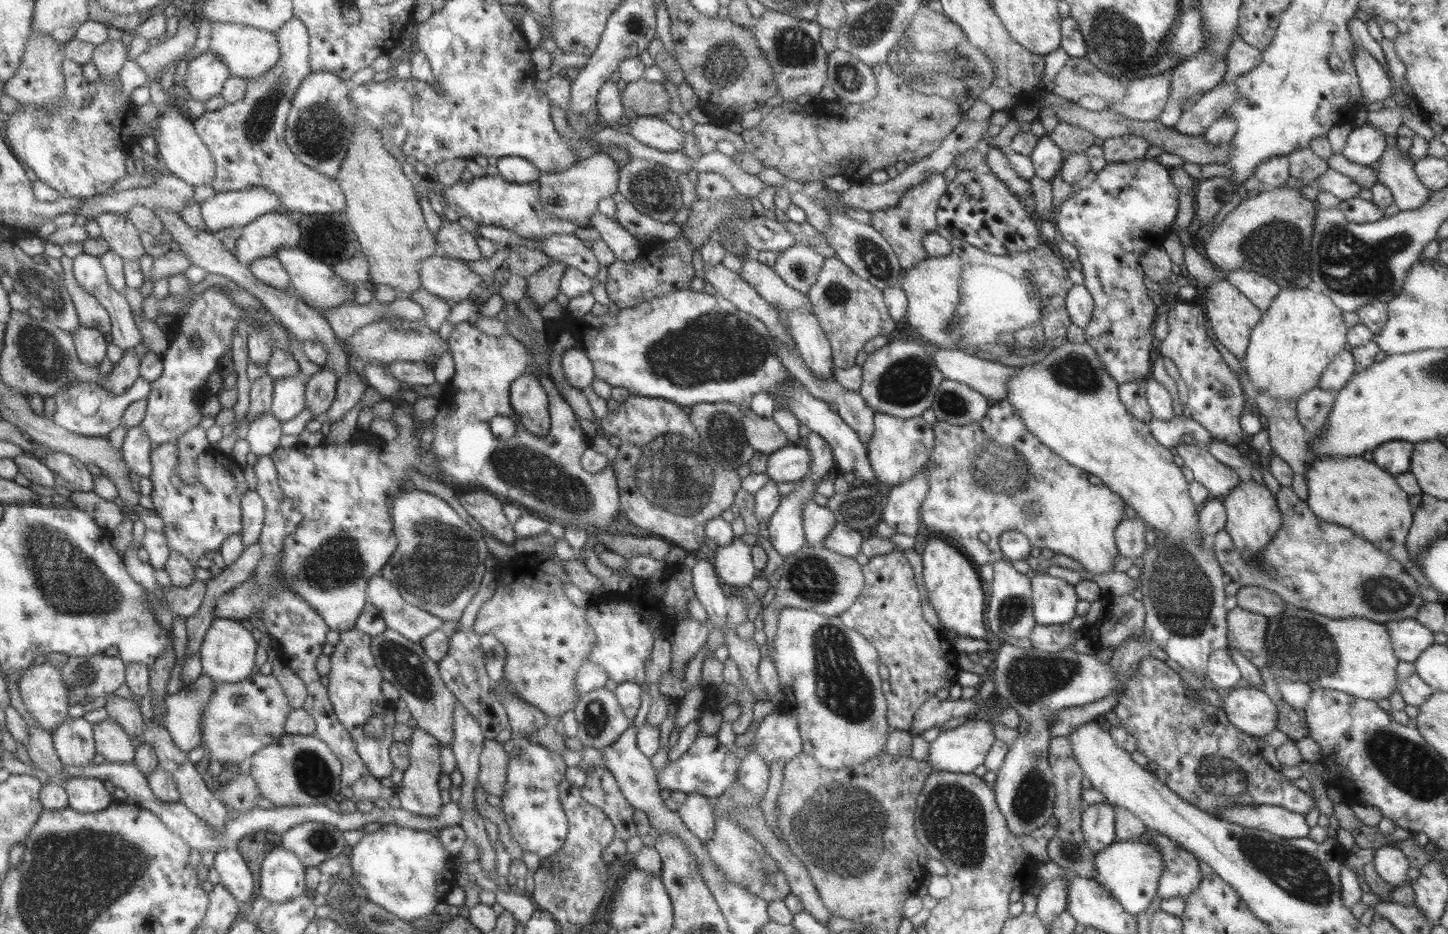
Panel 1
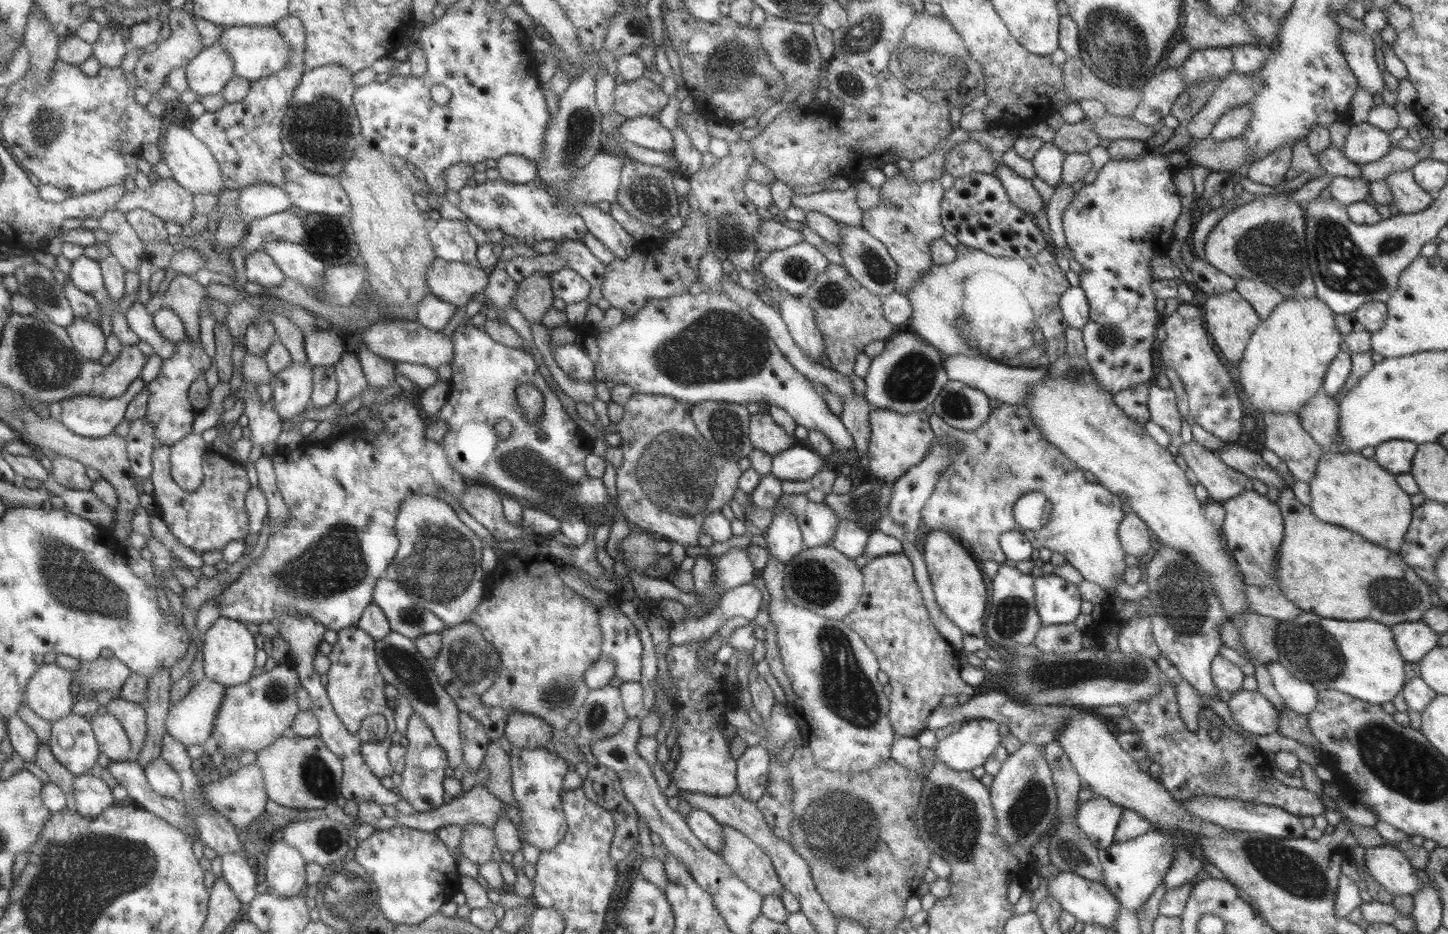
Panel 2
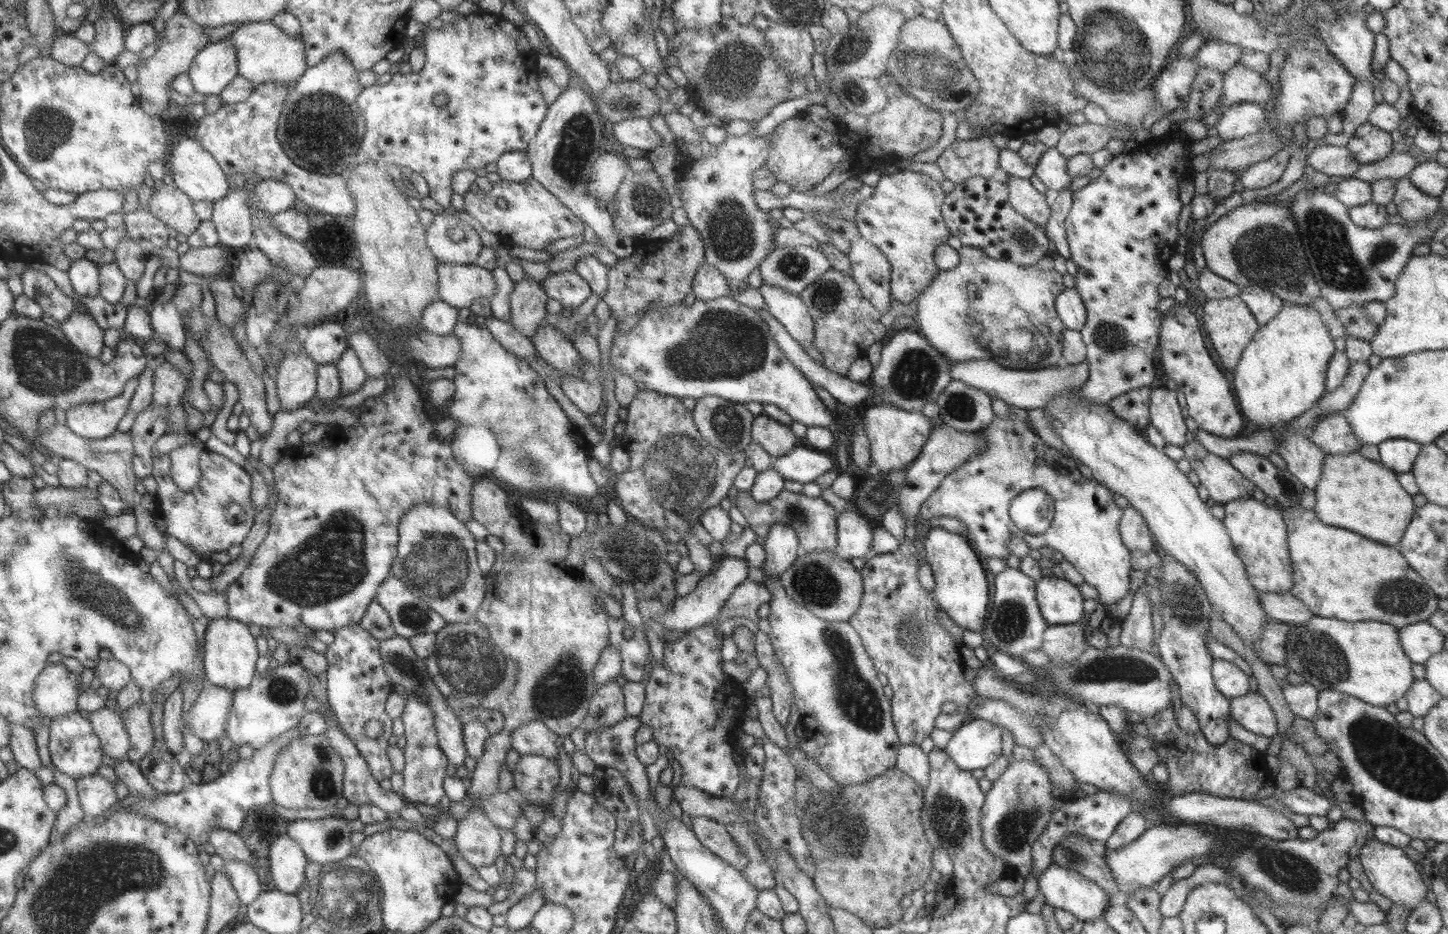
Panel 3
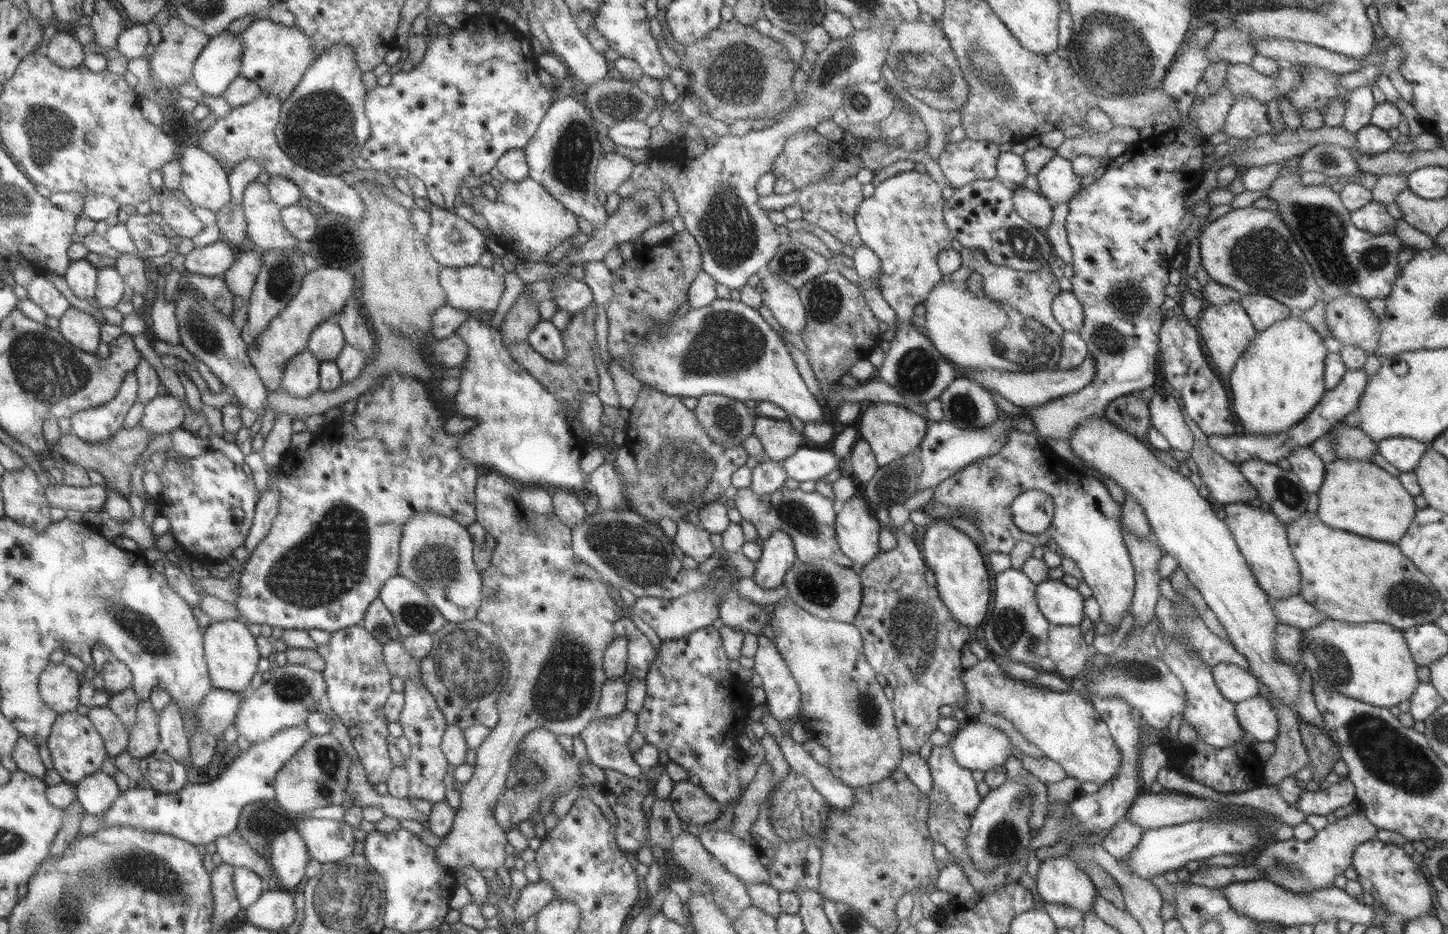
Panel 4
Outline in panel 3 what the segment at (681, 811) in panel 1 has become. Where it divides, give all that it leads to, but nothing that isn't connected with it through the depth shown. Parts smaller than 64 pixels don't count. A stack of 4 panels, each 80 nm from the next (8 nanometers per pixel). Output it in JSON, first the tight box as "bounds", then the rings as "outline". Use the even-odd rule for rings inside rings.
{"bounds":[691,817,746,871],"outline":[[[693,817],[691,822],[691,830],[709,852],[738,871],[746,866],[746,858],[742,855],[738,844],[734,843],[731,835],[725,830],[724,825],[707,820],[705,817]]]}

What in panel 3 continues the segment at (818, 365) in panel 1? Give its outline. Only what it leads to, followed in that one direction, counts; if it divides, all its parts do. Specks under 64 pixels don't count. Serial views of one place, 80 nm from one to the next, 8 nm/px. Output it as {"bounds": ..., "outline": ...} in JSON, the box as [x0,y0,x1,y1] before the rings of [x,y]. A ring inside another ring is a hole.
{"bounds":[758,282,813,346],"outline":[[[763,282],[758,292],[763,297],[766,311],[797,343],[801,346],[813,344],[813,321],[798,295]]]}

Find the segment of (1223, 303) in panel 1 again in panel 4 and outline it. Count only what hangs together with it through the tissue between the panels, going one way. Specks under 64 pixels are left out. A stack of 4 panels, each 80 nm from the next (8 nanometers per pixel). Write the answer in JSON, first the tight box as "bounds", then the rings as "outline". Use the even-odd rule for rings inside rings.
{"bounds":[1195,302,1256,376],"outline":[[[1228,302],[1219,306],[1210,304],[1200,312],[1195,326],[1197,326],[1200,342],[1203,343],[1202,346],[1205,348],[1207,356],[1211,358],[1213,368],[1223,376],[1231,374],[1235,362],[1256,334],[1253,324],[1238,302]]]}

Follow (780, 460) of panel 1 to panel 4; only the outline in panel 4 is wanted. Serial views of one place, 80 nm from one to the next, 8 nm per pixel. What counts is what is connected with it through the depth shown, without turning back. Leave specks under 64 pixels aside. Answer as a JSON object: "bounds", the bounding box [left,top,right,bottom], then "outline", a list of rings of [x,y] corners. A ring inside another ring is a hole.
{"bounds":[781,446,839,482],"outline":[[[819,446],[799,447],[791,456],[784,458],[781,468],[787,478],[799,482],[823,480],[823,477],[838,469],[839,459],[833,451]]]}

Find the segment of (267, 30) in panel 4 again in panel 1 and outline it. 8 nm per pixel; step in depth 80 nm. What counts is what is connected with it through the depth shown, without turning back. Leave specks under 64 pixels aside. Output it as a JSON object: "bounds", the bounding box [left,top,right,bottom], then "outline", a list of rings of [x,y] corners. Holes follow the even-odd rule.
{"bounds":[208,22,280,79],"outline":[[[210,22],[210,24],[208,50],[221,57],[233,76],[244,79],[253,78],[277,64],[280,46],[276,33],[231,22]]]}

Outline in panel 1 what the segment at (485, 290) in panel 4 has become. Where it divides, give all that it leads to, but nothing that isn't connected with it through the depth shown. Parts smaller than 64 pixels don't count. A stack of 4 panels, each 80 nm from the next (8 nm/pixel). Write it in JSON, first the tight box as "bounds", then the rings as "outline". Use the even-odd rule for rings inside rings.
{"bounds":[417,254,482,305],"outline":[[[435,254],[419,263],[417,274],[421,289],[452,305],[474,296],[482,280],[463,262]]]}

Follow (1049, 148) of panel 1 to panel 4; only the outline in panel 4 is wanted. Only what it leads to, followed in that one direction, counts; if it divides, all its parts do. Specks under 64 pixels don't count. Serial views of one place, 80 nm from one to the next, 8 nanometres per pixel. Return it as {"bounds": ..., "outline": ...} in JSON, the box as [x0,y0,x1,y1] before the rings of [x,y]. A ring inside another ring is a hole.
{"bounds":[1036,153,1081,206],"outline":[[[1055,153],[1036,174],[1039,195],[1053,200],[1053,206],[1067,203],[1080,189],[1081,177],[1072,169],[1069,160]]]}

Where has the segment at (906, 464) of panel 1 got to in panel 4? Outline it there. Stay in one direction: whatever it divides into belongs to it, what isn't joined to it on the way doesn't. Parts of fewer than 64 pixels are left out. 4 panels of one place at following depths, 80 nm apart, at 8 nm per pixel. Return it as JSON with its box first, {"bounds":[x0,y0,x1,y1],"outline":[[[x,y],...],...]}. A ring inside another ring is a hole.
{"bounds":[857,403,927,466],"outline":[[[873,403],[867,406],[861,411],[857,423],[858,436],[869,443],[877,466],[885,466],[897,457],[908,455],[918,448],[927,428],[925,418],[891,403]]]}

